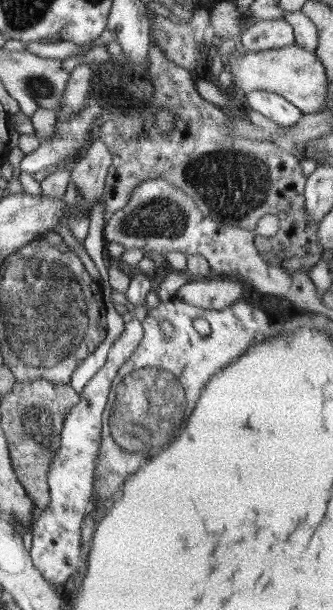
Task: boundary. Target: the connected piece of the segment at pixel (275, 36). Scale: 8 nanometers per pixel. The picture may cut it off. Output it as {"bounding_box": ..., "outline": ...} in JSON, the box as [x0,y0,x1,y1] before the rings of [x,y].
{"bounding_box":[242,18,295,52],"outline":[[[283,18],[257,19],[253,26],[247,30],[244,29],[242,33],[243,47],[247,52],[259,52],[295,45],[292,26],[289,21]]]}

